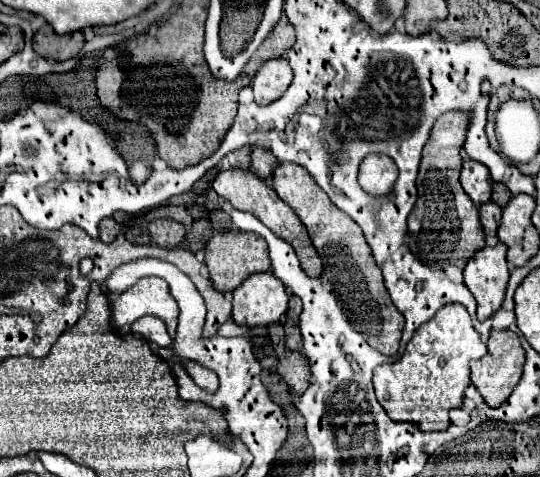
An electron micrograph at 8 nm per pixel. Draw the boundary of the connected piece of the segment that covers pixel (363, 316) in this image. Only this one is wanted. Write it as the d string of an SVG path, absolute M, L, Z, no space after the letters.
M280 163L274 169L272 187L280 195L280 199L284 199L286 205L290 205L306 225L308 235L324 261L322 277L330 283L330 291L342 303L346 315L352 321L352 327L368 341L370 347L388 357L394 357L400 347L404 317L388 297L382 273L370 253L362 229L328 199L328 195L316 185L310 173L300 165Z

